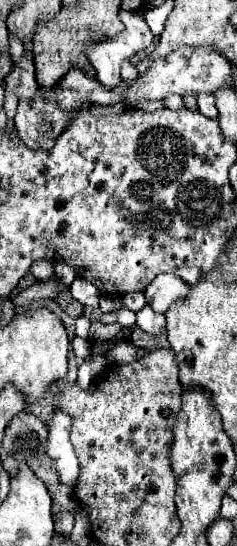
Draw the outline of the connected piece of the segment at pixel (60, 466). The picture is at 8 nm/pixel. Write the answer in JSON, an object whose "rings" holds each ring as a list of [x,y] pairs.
{"rings":[[[53,412],[49,422],[45,422],[45,424],[49,430],[45,454],[53,460],[55,470],[59,472],[59,480],[67,486],[73,486],[79,476],[79,464],[77,464],[73,446],[69,444],[71,420],[63,412]]]}

